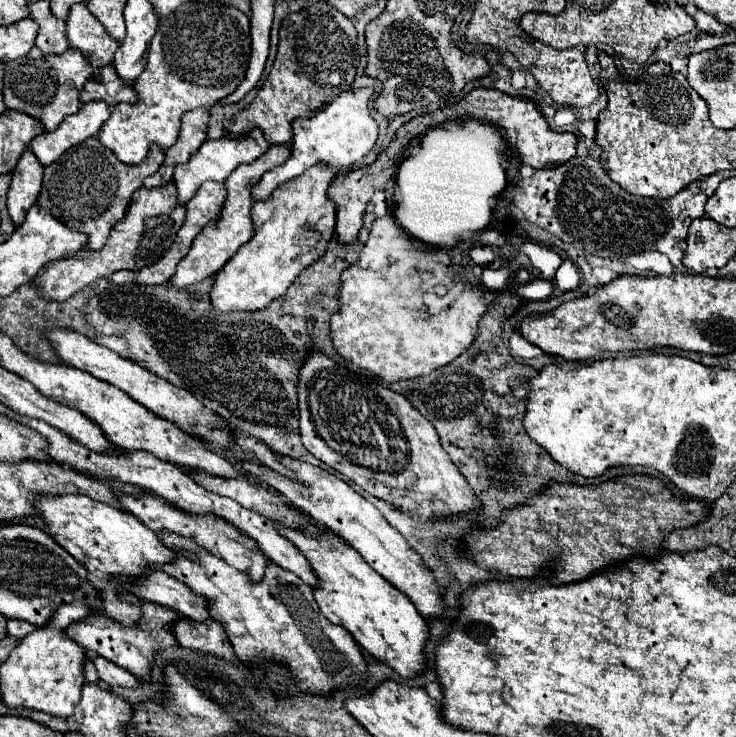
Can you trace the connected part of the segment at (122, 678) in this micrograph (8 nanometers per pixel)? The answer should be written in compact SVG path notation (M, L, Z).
M96 657L96 659L94 659L94 665L96 665L96 669L98 669L100 679L102 679L106 685L110 685L110 687L120 685L120 687L126 687L126 689L136 689L136 687L140 685L140 681L138 681L130 671L114 665L112 661L108 661L108 659L104 659L104 657Z

